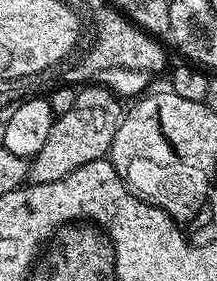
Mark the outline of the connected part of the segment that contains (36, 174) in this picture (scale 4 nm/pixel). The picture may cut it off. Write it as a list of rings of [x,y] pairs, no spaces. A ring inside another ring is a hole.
[[[88,84],[83,88],[77,89],[74,108],[70,108],[70,112],[59,115],[53,121],[50,128],[50,136],[46,140],[46,144],[42,144],[42,152],[38,152],[35,158],[31,159],[28,167],[28,182],[44,184],[54,180],[62,180],[66,176],[70,176],[70,172],[82,168],[82,164],[90,164],[94,160],[105,157],[111,151],[112,141],[120,127],[122,117],[120,103],[122,103],[121,99],[104,86]]]

